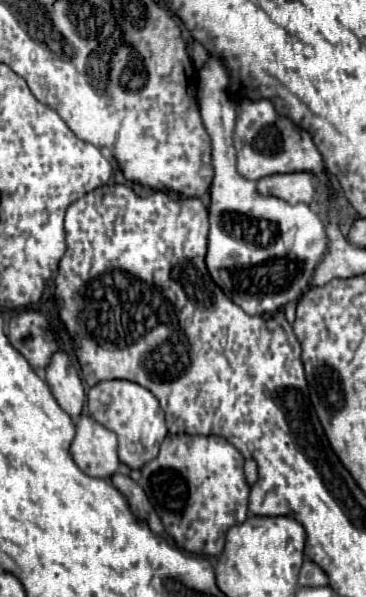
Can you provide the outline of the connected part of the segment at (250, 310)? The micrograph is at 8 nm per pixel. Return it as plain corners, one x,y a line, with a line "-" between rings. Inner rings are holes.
209,58
209,62
201,68
199,72
201,78
201,88
199,88
199,108
201,108
201,118
203,124
211,136
213,142
213,169
214,177
211,184
211,206
209,206
209,222
211,222
211,232
209,232
209,252
207,252
207,268
211,278
215,280
217,286
223,288
223,292
239,304
247,314
261,314
265,318
275,316
275,312
289,304
293,298
299,298
307,288
309,288
309,278
319,264
321,256
327,250
327,234
325,234
325,224
323,220
307,206
307,204
295,204
291,206
289,202
275,198
275,196
263,196
255,192
255,182
245,180
239,176
235,170
235,148
233,148
233,130
235,130
236,108
235,104
227,96
227,84
229,84
229,74
219,58
-
297,228
297,242
291,252
285,250
281,236

